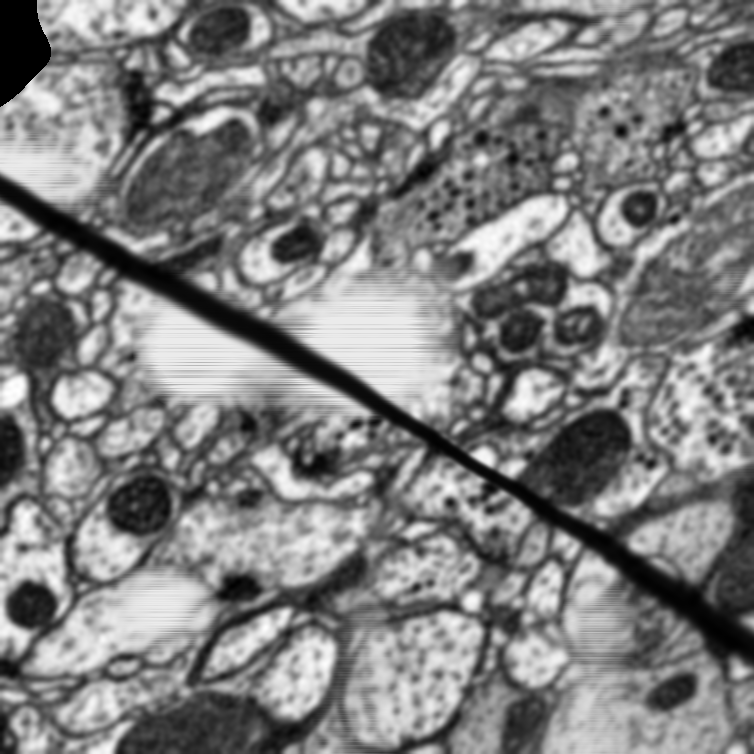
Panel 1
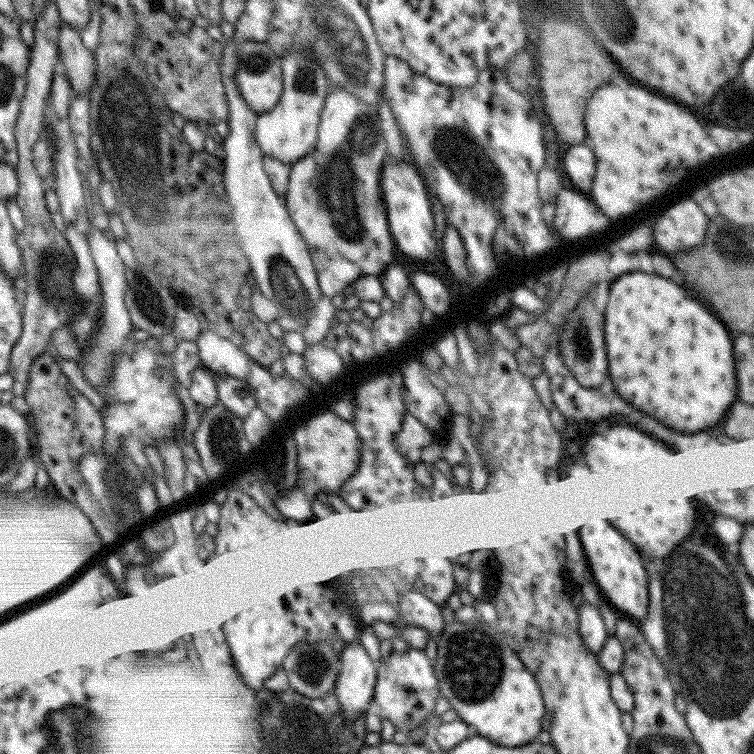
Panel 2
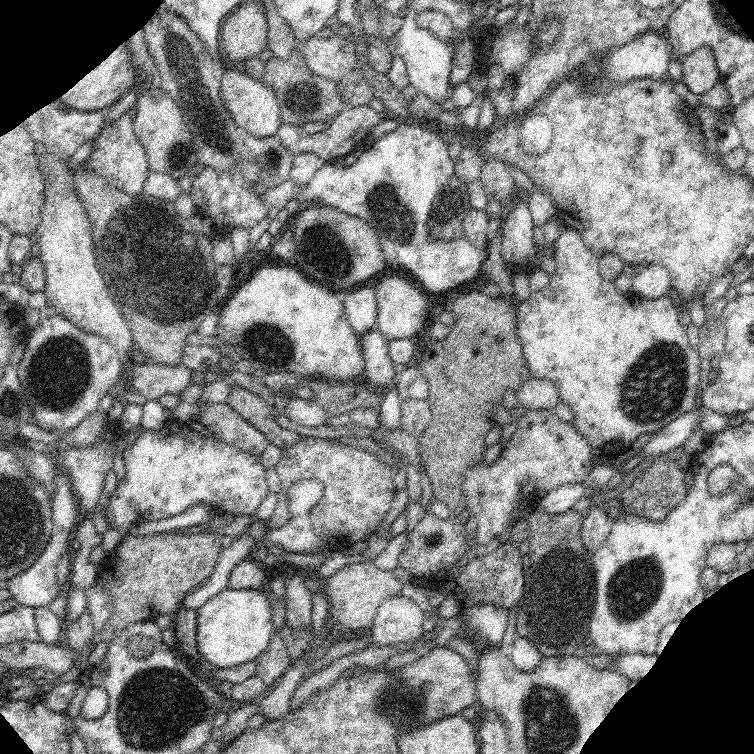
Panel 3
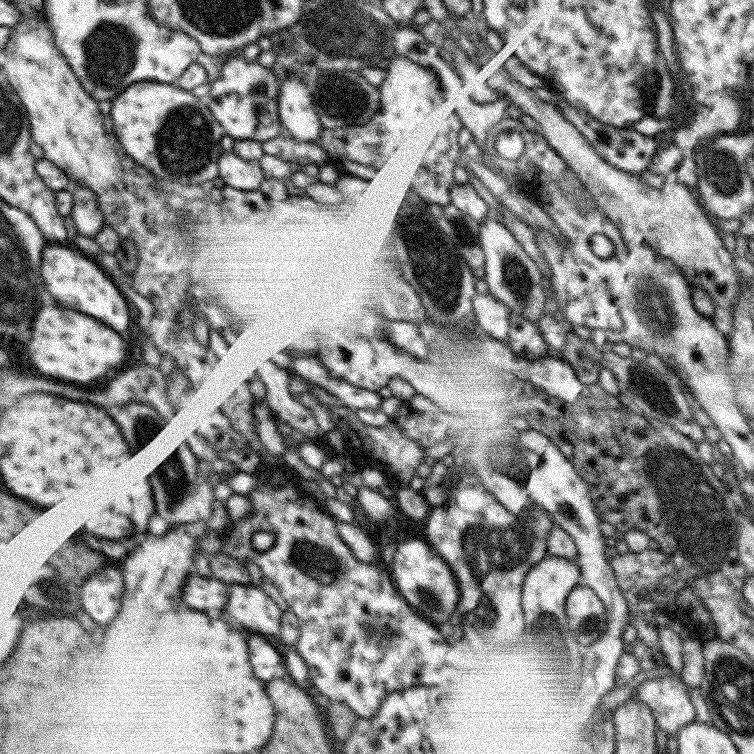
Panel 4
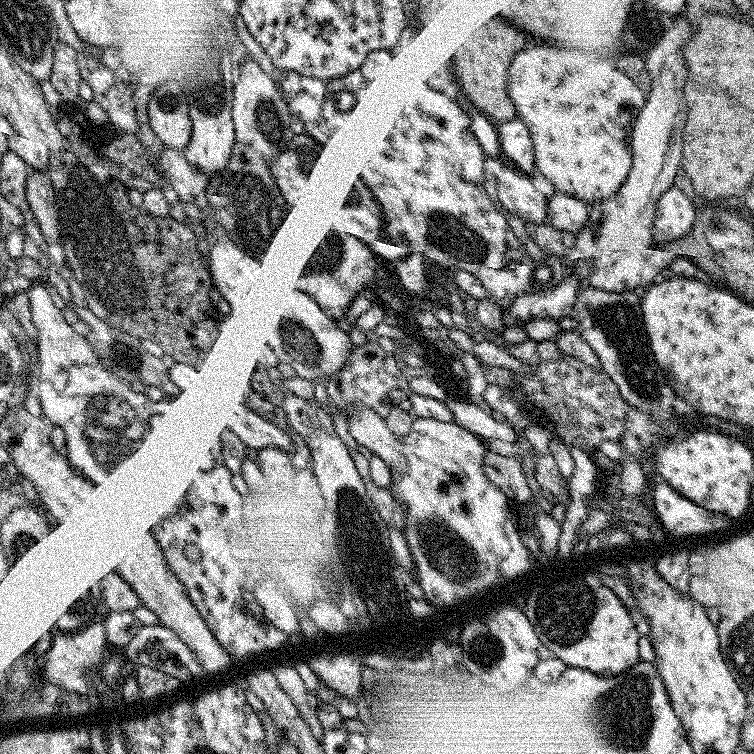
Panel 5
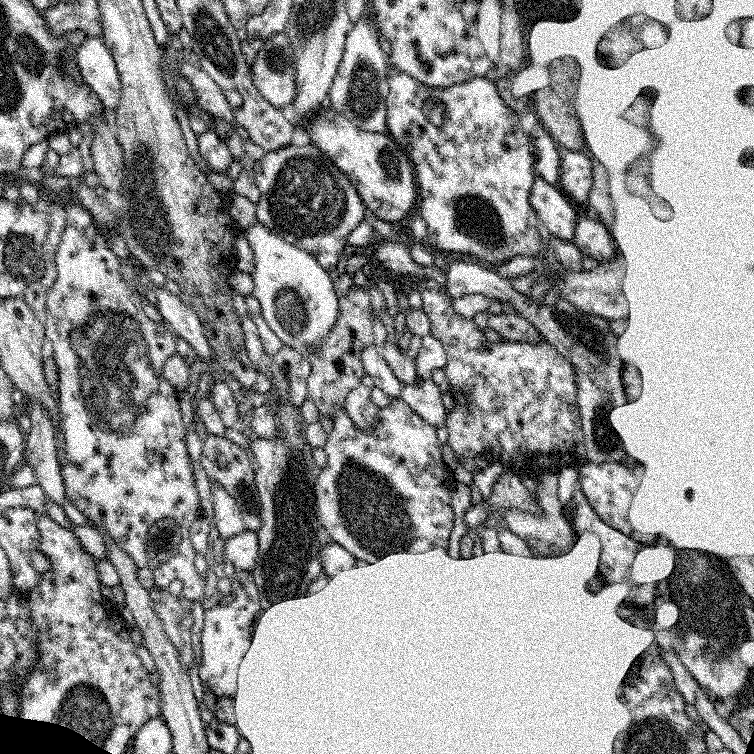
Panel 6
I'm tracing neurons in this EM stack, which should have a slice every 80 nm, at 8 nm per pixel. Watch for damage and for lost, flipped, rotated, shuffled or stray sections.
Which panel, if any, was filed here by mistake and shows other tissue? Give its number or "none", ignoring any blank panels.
3

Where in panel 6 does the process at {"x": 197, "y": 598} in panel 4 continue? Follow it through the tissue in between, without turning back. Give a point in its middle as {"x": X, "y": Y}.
{"x": 593, "y": 239}

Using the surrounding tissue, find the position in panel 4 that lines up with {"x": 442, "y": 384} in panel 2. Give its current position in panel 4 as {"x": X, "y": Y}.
{"x": 292, "y": 383}

